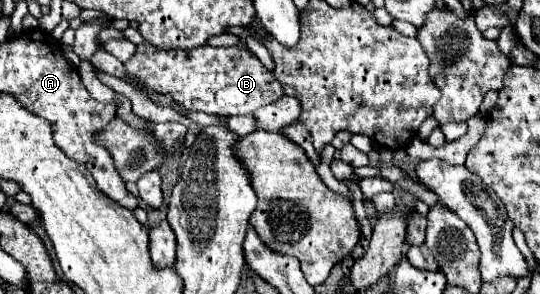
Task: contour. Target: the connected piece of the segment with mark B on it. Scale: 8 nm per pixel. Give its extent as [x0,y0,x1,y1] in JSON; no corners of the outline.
[124,41,284,115]

